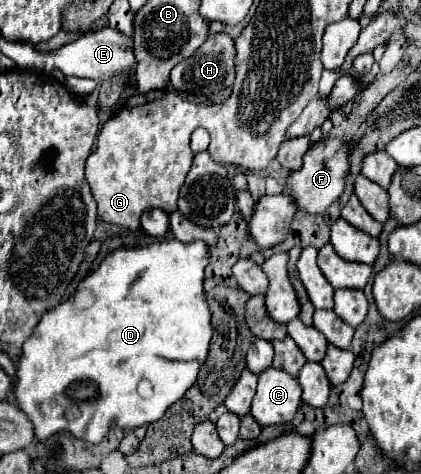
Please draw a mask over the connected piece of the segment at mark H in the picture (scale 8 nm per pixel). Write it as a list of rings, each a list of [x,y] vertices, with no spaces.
[[[226,33],[210,35],[208,41],[190,59],[184,59],[172,69],[170,83],[174,91],[180,91],[184,95],[212,97],[222,89],[230,89],[234,85],[234,57],[236,57],[234,41]]]

